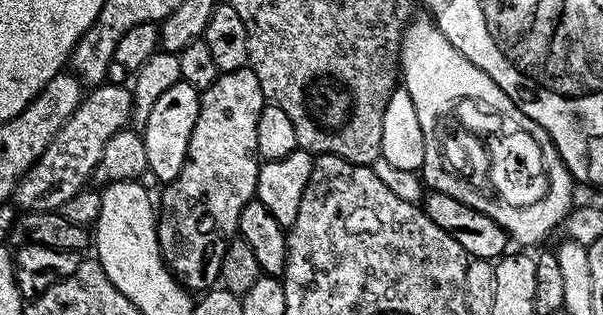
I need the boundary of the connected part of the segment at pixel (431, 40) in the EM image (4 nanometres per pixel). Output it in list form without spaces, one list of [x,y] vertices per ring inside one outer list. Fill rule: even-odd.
[[[428,16],[414,17],[405,28],[405,35],[401,38],[399,78],[415,104],[415,113],[419,115],[419,124],[427,140],[431,138],[437,124],[435,116],[440,110],[444,110],[444,102],[452,101],[455,94],[466,95],[470,99],[483,98],[495,107],[507,106],[505,93],[497,87],[495,80],[491,80],[487,72],[475,68],[475,64],[466,62],[463,55],[451,44],[451,40],[447,40],[447,36],[439,32],[439,28]],[[443,66],[447,66],[447,72],[443,72]]]

